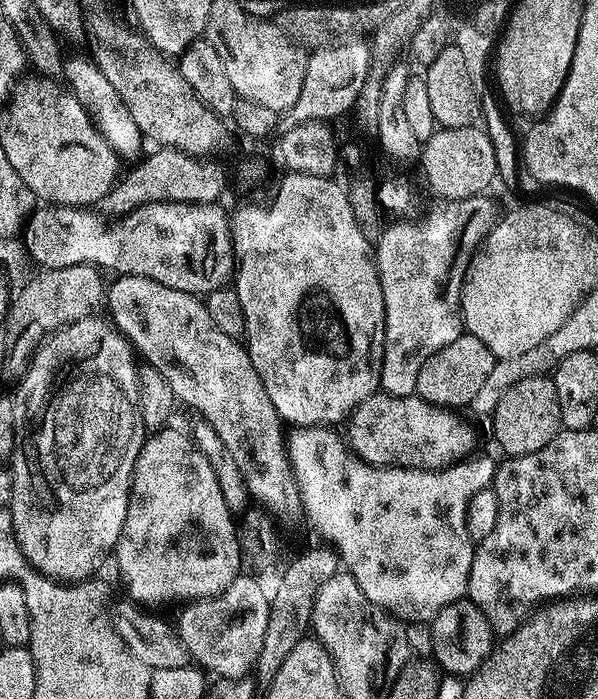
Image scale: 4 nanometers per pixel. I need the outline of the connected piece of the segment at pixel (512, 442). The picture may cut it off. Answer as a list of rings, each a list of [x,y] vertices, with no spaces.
[[[547,375],[523,378],[510,386],[497,408],[491,414],[492,432],[496,435],[496,444],[505,453],[505,457],[534,454],[546,446],[561,431],[560,411],[558,410],[558,390]]]

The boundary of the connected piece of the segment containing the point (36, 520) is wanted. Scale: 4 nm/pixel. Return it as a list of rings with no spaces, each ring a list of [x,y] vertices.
[[[95,315],[87,316],[85,320],[76,320],[73,324],[65,324],[64,327],[47,336],[36,348],[28,362],[28,369],[24,371],[19,381],[20,389],[14,392],[14,418],[16,419],[16,441],[10,457],[10,471],[12,473],[12,512],[11,535],[20,546],[20,553],[28,559],[36,571],[61,582],[84,582],[92,576],[104,564],[104,559],[116,552],[116,543],[124,534],[124,523],[128,513],[128,497],[132,490],[132,475],[134,466],[138,462],[138,454],[142,450],[146,439],[143,414],[140,408],[140,371],[136,366],[137,353],[134,351],[128,339],[107,319],[96,320]]]

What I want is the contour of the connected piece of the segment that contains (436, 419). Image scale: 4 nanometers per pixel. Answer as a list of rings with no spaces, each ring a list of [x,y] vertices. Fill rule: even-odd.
[[[377,394],[358,405],[346,421],[346,444],[353,456],[365,464],[382,468],[426,468],[439,470],[471,455],[476,434],[460,423],[455,411],[436,408],[419,396]]]

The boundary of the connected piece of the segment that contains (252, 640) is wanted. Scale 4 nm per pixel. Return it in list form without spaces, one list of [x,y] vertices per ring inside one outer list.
[[[241,574],[216,596],[185,603],[180,617],[174,620],[176,633],[186,646],[189,657],[205,673],[233,680],[253,671],[266,633],[270,615],[269,593],[252,576]]]

